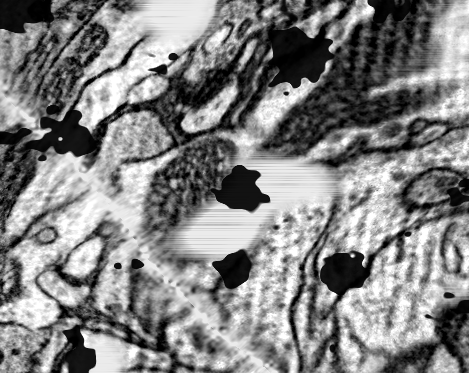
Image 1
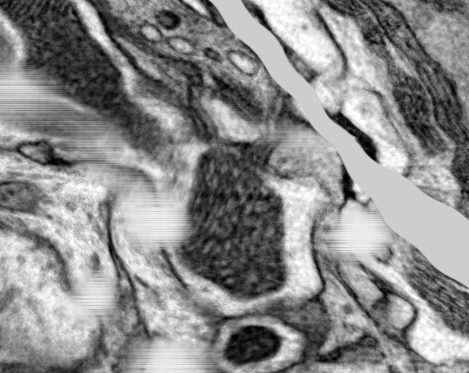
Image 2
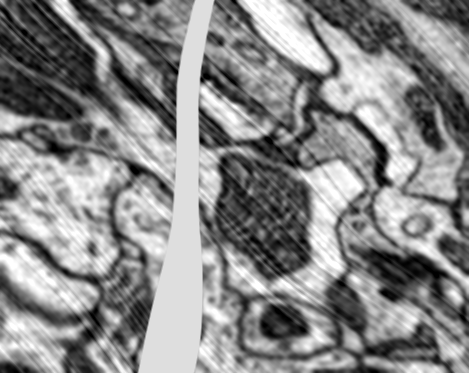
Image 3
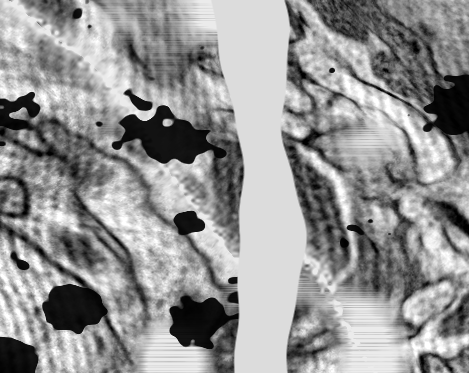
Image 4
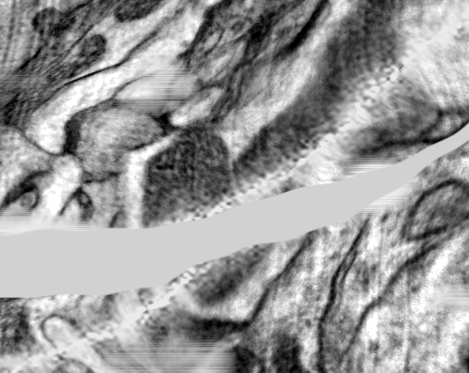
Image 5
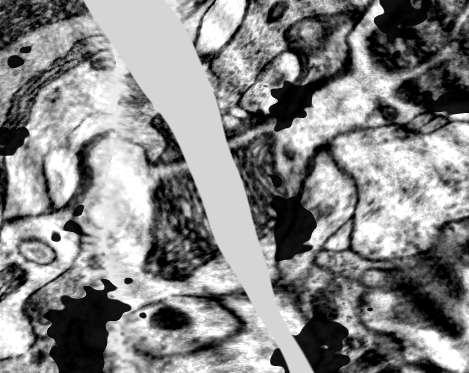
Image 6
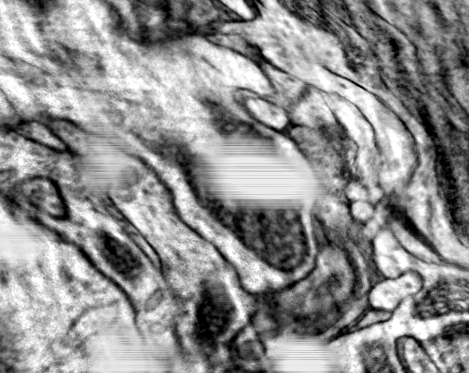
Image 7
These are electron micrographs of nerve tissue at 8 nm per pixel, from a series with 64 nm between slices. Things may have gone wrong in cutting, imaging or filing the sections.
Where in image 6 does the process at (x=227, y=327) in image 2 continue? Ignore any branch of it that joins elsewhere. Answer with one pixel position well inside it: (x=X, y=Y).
(x=180, y=323)

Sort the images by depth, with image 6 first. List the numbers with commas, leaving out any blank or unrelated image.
6, 3, 2, 1, 5, 4, 7

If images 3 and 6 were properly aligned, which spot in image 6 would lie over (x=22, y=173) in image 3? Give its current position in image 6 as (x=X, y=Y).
(x=446, y=153)

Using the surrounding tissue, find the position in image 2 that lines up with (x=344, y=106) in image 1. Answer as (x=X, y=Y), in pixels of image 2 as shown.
(x=113, y=120)

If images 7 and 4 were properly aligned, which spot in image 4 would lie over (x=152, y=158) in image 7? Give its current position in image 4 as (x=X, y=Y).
(x=131, y=157)

